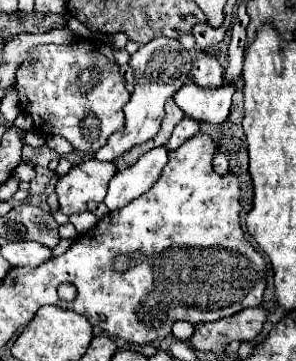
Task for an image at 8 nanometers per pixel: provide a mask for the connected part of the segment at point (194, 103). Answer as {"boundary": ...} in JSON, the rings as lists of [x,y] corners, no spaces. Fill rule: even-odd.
{"boundary":[[[188,81],[186,85],[182,85],[182,89],[178,89],[174,101],[188,117],[196,121],[222,123],[228,117],[232,95],[240,85],[242,81],[226,83],[218,89],[202,89],[200,85],[194,85],[194,81]]]}

